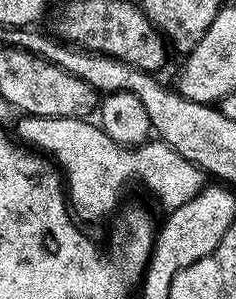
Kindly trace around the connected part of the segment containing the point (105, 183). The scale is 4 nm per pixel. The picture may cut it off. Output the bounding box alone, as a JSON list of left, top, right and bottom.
[17,115,207,223]

